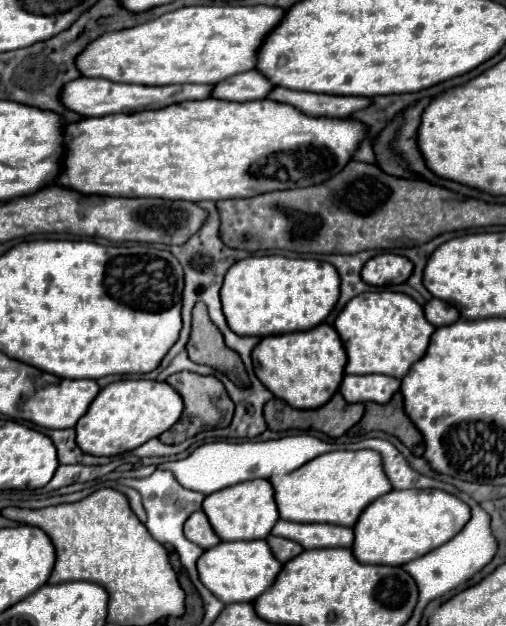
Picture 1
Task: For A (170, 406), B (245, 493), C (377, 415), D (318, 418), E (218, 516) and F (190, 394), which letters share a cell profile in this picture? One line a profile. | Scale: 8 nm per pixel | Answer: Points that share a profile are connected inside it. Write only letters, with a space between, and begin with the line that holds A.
A
B E
C
D
F

